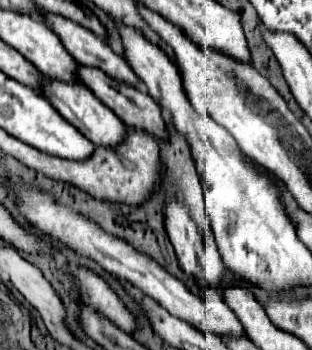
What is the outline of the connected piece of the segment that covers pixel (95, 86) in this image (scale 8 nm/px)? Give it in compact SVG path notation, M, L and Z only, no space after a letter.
M82 64L76 66L76 76L78 76L78 80L80 80L82 84L86 84L86 86L96 94L98 100L102 100L112 112L116 112L118 118L120 118L124 124L128 124L128 126L132 126L132 128L142 128L142 130L146 130L146 132L150 132L150 134L154 134L154 136L158 136L158 138L164 138L164 136L166 136L164 120L162 120L162 116L160 116L160 106L158 106L144 90L132 88L132 86L128 86L128 84L124 84L124 82L116 82L116 80L110 78L106 72L102 72L100 68L90 68L90 66L82 66Z

